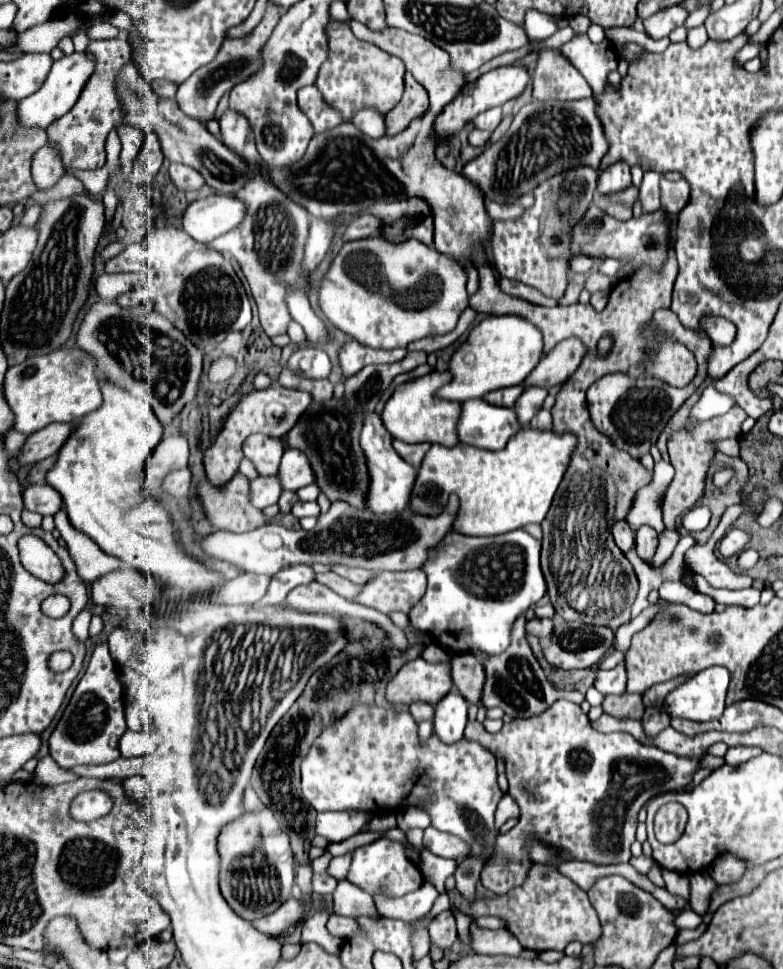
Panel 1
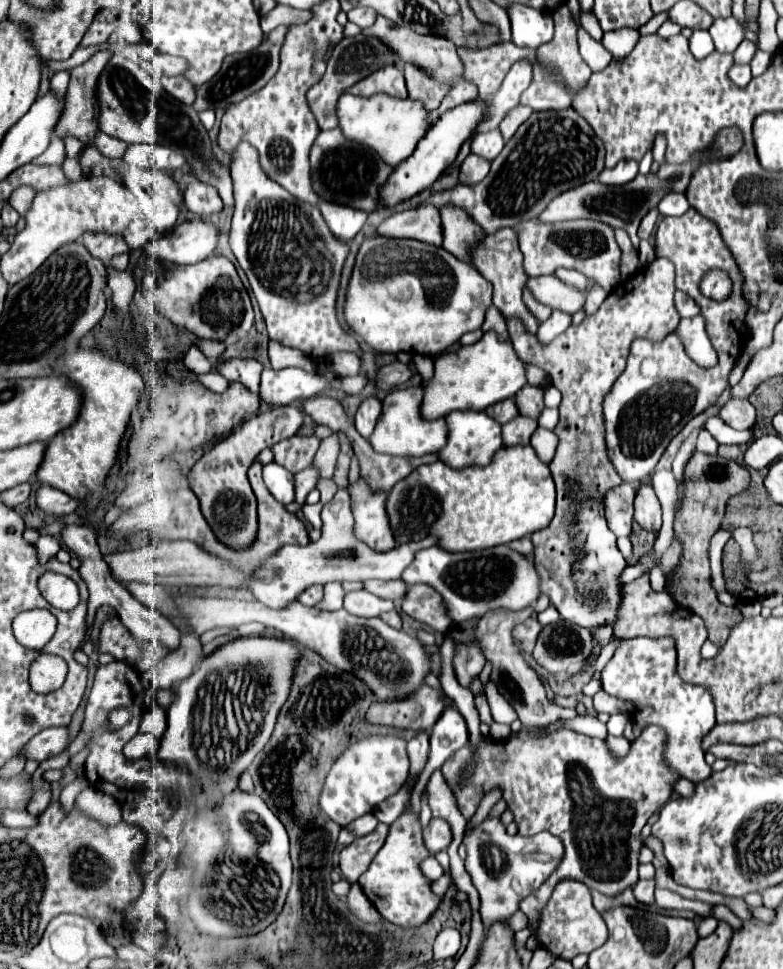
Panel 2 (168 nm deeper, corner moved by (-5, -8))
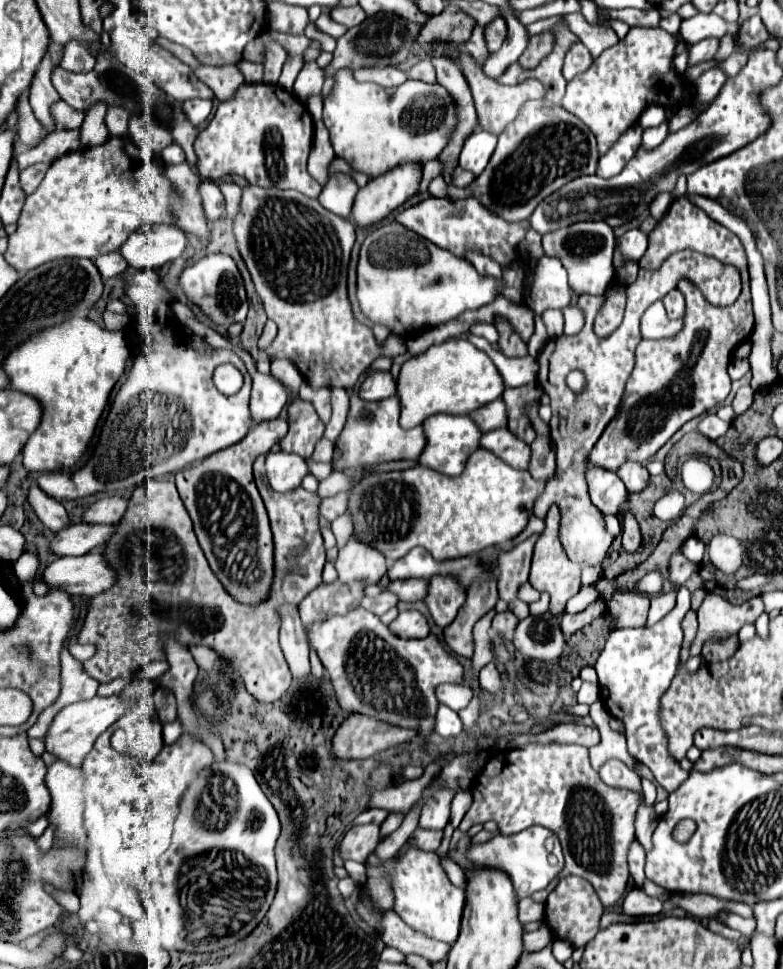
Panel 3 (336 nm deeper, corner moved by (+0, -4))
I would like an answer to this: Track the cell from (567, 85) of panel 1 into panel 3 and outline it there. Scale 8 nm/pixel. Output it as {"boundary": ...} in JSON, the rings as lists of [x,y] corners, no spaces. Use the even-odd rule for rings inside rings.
{"boundary":[[[573,43],[565,55],[565,63],[563,63],[563,75],[567,79],[573,79],[577,73],[583,73],[589,69],[589,65],[593,63],[591,53],[585,49],[583,43]]]}

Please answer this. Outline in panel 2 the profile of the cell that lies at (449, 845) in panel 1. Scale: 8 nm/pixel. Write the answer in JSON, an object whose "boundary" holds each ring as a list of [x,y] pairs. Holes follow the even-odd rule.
{"boundary":[[[430,819],[430,823],[422,831],[424,835],[424,845],[428,847],[430,853],[438,853],[450,845],[452,831],[450,825],[444,819]]]}

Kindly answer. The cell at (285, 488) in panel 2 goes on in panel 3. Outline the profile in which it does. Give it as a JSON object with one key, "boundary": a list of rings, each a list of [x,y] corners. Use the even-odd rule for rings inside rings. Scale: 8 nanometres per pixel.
{"boundary":[[[267,453],[265,459],[265,475],[271,489],[279,493],[293,491],[301,485],[301,479],[307,475],[305,459],[289,453]]]}

